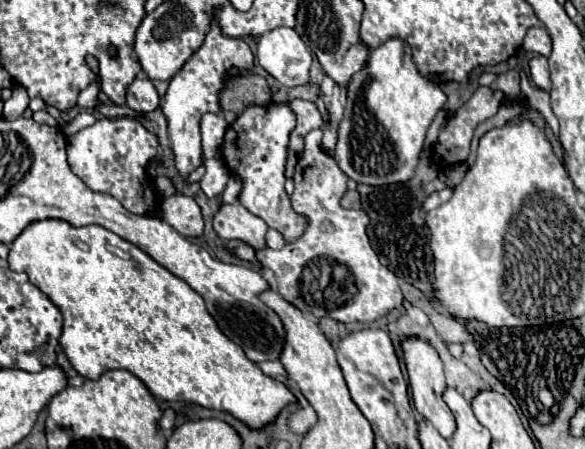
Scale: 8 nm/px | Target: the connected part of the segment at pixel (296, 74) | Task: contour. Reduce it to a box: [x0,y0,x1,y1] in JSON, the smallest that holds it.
[257,28,311,86]

